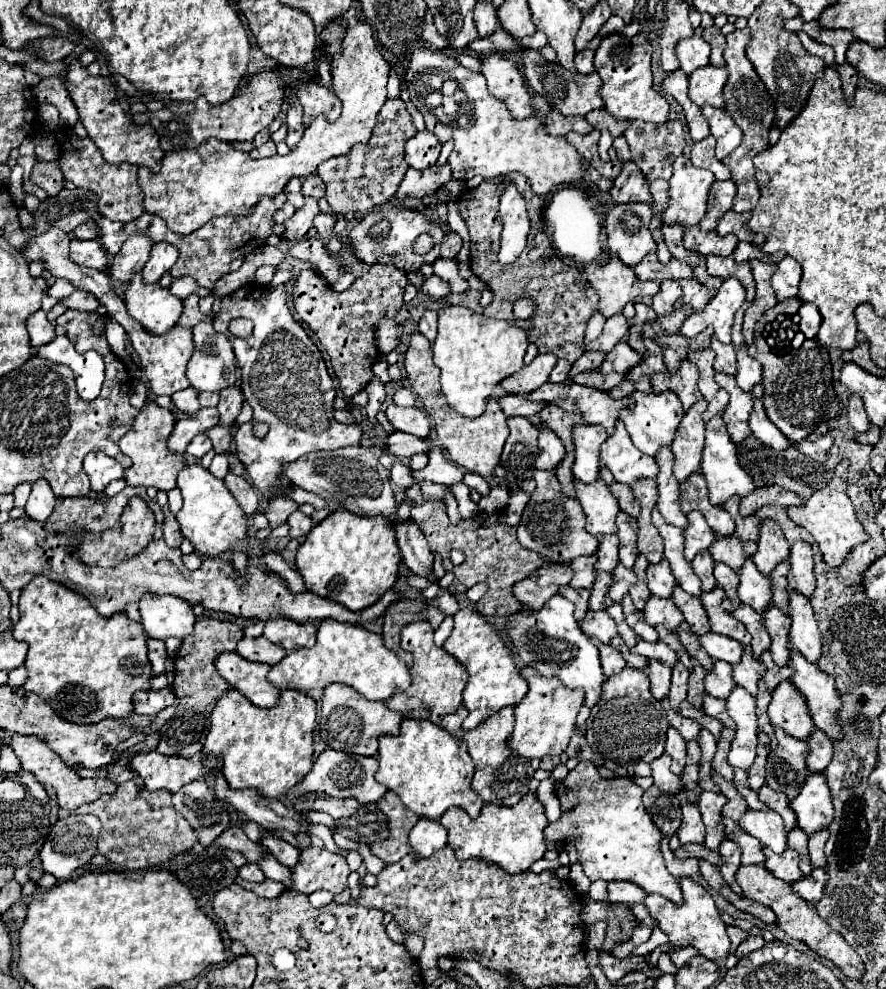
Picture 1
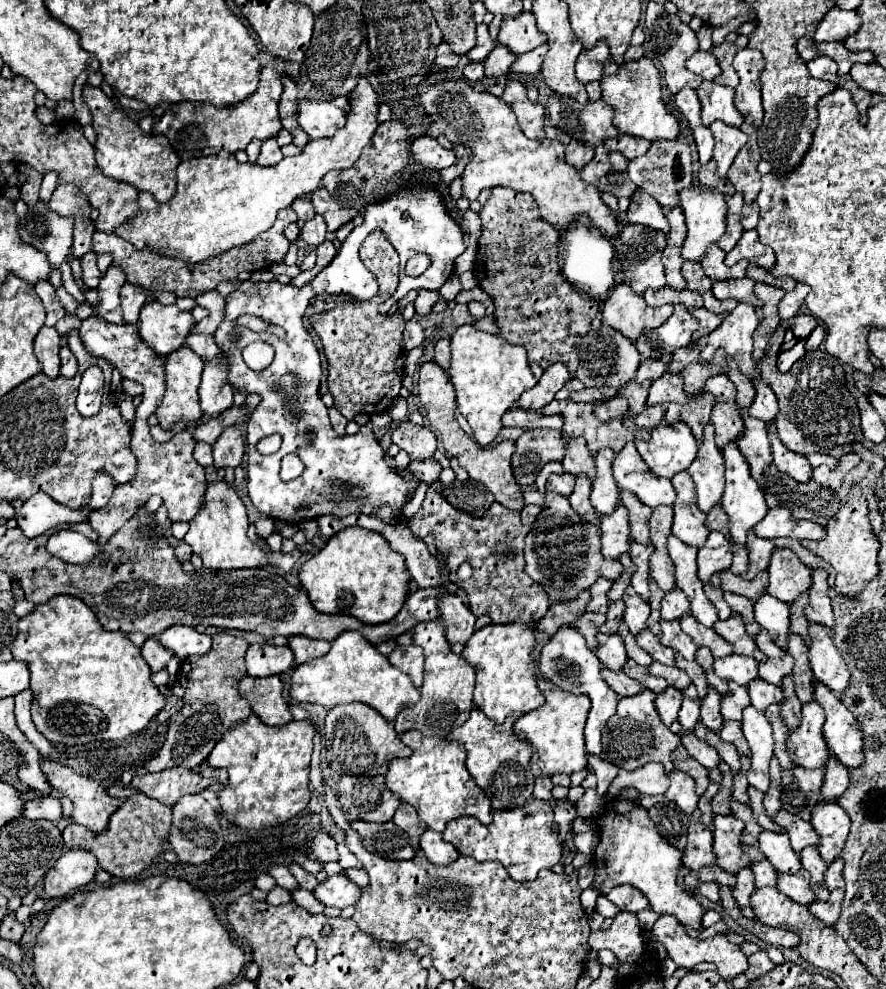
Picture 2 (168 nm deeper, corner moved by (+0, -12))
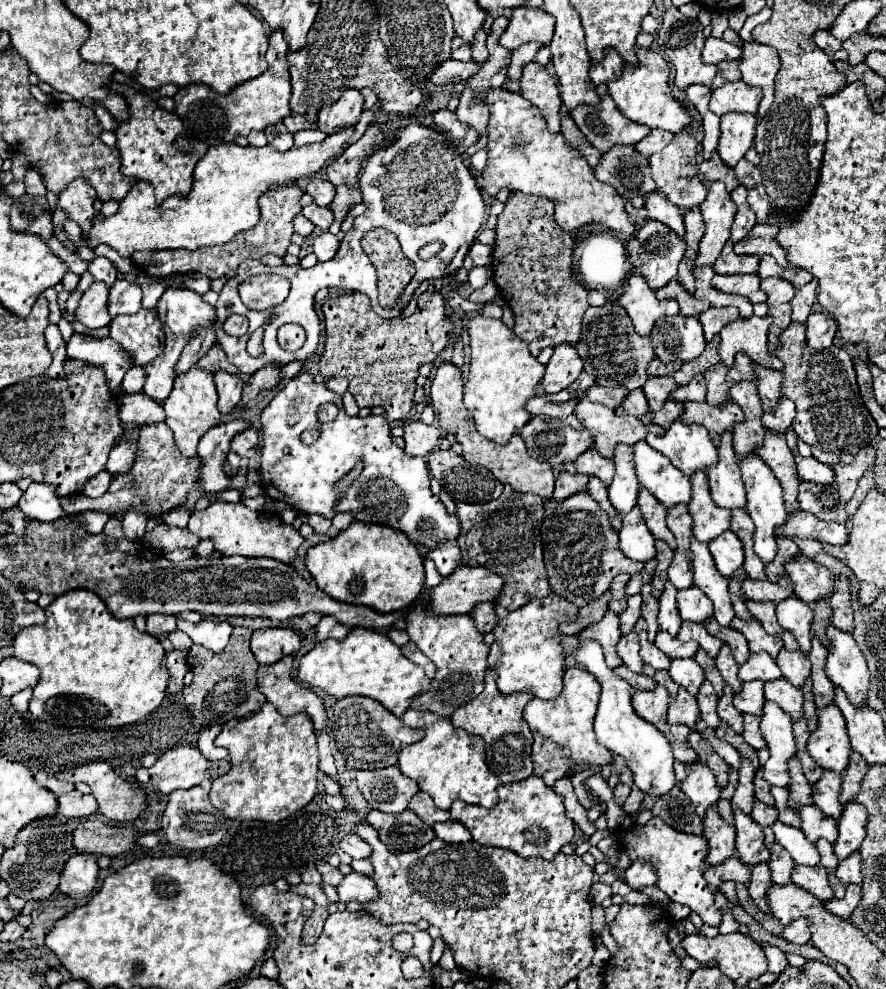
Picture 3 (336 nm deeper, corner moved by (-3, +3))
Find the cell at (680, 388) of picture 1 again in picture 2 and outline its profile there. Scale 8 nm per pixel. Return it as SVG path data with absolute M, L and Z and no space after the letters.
M699 391L699 393L691 395L685 405L667 403L665 407L667 407L667 413L665 413L663 421L667 421L667 423L685 421L691 427L693 435L697 439L701 439L703 427L705 427L705 423L709 423L709 415L711 415L711 407L713 407L713 395L709 395L709 391Z

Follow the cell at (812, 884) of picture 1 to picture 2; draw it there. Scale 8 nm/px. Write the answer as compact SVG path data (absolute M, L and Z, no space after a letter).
M833 889L829 901L809 903L807 909L809 909L817 919L821 919L825 925L831 927L831 925L837 921L837 915L839 915L839 911L841 911L841 899L843 899L843 889Z

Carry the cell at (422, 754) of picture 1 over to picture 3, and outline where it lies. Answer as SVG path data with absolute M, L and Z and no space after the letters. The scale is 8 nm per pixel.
M412 708L402 716L402 722L408 728L422 728L426 736L424 740L400 752L398 768L404 772L404 776L416 780L420 784L420 790L428 792L438 808L450 810L454 800L464 800L468 804L478 804L484 808L498 804L496 788L500 782L486 764L484 740L480 736L468 736L466 730L454 728L448 718Z

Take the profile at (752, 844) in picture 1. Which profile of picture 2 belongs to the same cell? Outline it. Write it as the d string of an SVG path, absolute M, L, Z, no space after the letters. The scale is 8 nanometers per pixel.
M767 859L761 861L753 861L751 863L751 871L755 877L755 885L757 887L775 887L777 885L777 873L773 869L773 865Z

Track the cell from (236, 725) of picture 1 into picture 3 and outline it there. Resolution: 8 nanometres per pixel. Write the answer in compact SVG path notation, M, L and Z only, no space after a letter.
M266 702L258 712L238 720L232 730L222 730L216 746L226 748L232 762L230 772L214 778L210 788L212 806L226 818L240 822L280 822L314 798L318 748L308 716L282 716L274 704Z

